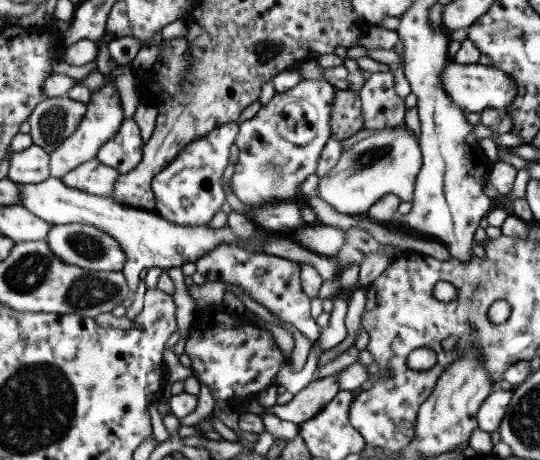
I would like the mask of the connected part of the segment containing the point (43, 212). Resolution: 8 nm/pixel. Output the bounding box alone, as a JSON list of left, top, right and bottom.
[19,177,237,294]

